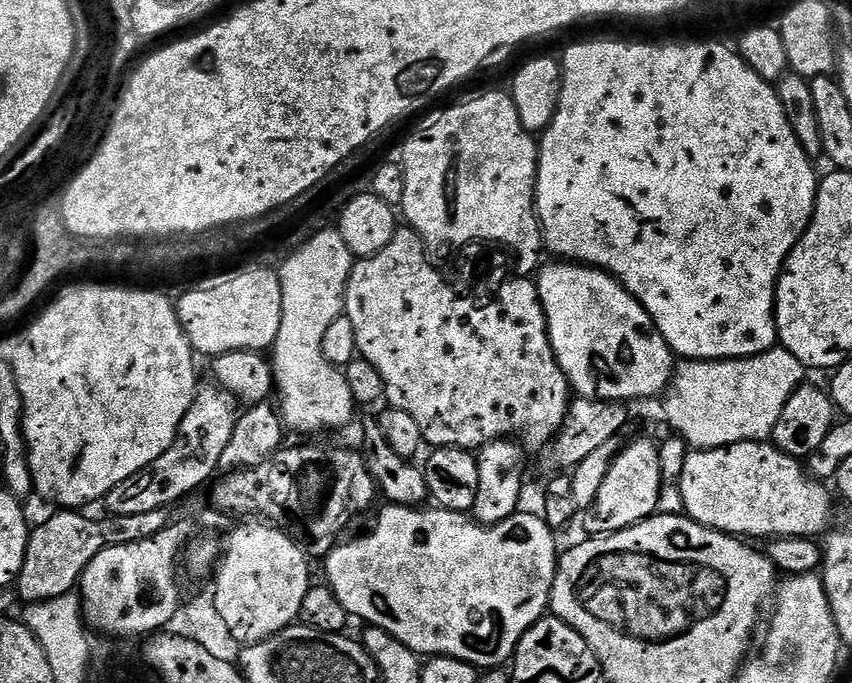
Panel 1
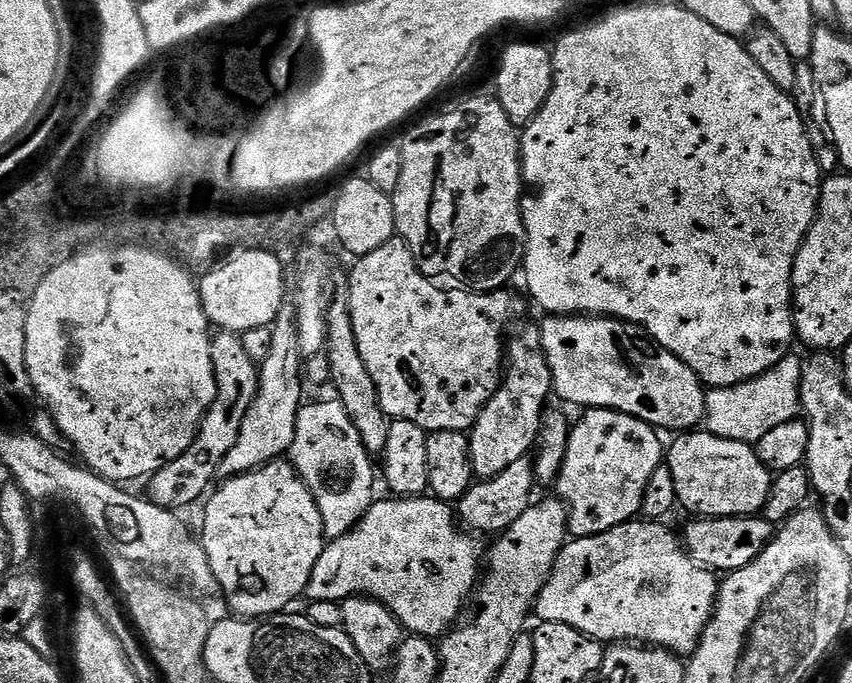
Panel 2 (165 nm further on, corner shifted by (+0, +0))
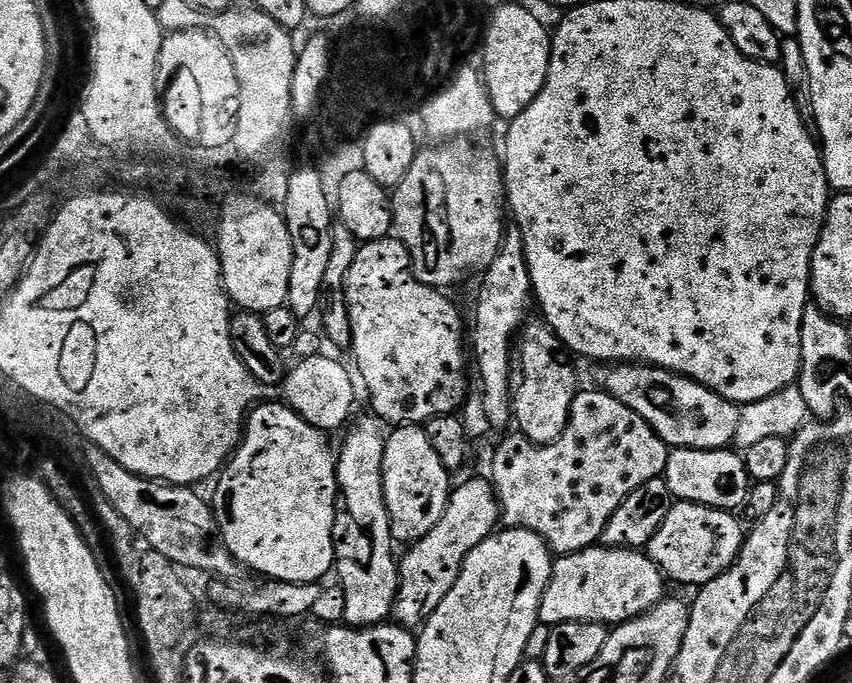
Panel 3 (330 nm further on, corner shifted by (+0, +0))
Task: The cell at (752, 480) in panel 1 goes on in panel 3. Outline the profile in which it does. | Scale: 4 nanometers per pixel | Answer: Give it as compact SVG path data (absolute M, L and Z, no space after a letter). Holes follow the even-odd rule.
M673 448L668 453L668 465L664 468L662 479L668 483L677 501L725 510L743 509L750 487L743 455L728 448L715 448L712 452L697 448Z

